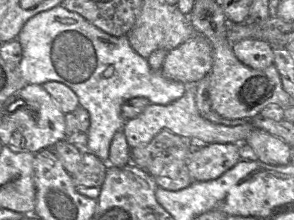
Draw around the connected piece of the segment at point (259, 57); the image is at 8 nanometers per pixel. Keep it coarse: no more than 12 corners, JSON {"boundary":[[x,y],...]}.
{"boundary":[[260,39],[232,44],[244,65],[262,70],[274,64],[273,47]]}

